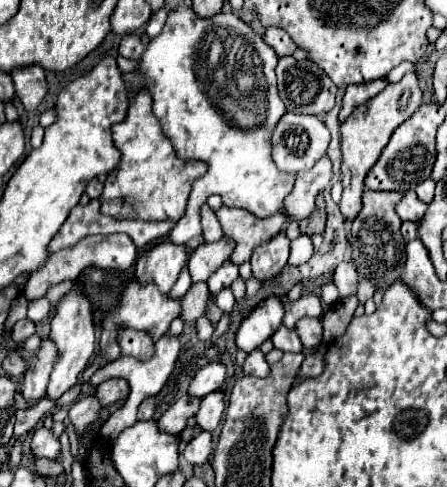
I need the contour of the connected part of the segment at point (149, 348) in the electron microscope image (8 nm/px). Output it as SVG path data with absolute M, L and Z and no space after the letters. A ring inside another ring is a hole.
M121 329L119 331L119 343L121 343L121 355L133 355L135 359L149 359L153 355L153 341L145 331L135 329Z

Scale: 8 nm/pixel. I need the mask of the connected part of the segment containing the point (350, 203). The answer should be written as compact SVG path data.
M407 73L399 83L395 85L387 85L379 95L375 95L373 99L369 99L367 103L359 105L349 119L341 125L341 153L343 153L343 165L341 165L341 173L343 173L343 197L341 197L341 213L345 217L345 221L353 221L357 217L357 213L361 211L361 193L365 189L363 181L369 173L369 169L375 165L375 161L379 159L383 147L387 145L387 141L391 139L393 131L407 121L421 105L421 87L419 87L419 79L417 73Z

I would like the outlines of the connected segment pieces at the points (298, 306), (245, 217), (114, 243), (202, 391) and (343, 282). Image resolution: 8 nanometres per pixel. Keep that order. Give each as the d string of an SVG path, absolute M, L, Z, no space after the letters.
M303 293L303 295L289 307L289 311L287 311L285 317L283 317L283 323L285 323L285 327L293 329L295 323L297 323L301 317L305 317L305 315L309 315L309 317L321 317L321 311L323 311L323 309L321 309L319 297L313 295L313 293Z
M225 205L217 211L217 217L223 227L223 233L237 243L233 255L229 257L229 261L235 265L249 261L253 249L261 243L267 243L287 223L287 217L283 213L277 213L269 219L257 219L245 209Z
M89 235L89 237L83 237L77 245L69 247L69 249L61 249L57 253L53 253L47 263L41 267L41 271L33 273L29 277L29 281L25 283L25 297L31 301L31 299L39 299L39 297L45 297L47 289L55 283L61 283L65 279L77 279L79 273L85 269L85 267L101 267L101 269L129 269L133 263L135 263L135 257L137 257L137 247L133 245L133 241L127 237L127 235Z
M209 361L207 365L199 367L189 383L187 393L193 397L205 397L207 393L217 391L225 383L225 367L219 361Z
M339 263L335 273L335 285L339 289L339 295L341 297L349 297L357 291L357 285L359 285L359 275L355 271L355 265L349 265L349 263Z

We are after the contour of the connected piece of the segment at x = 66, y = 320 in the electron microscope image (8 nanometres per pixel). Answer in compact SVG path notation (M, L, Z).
M77 285L67 295L63 295L61 301L57 303L57 313L51 321L49 339L57 347L57 357L51 371L47 397L55 401L79 381L79 375L85 371L85 367L89 365L95 353L95 327L93 327L93 317L91 317L91 303Z

